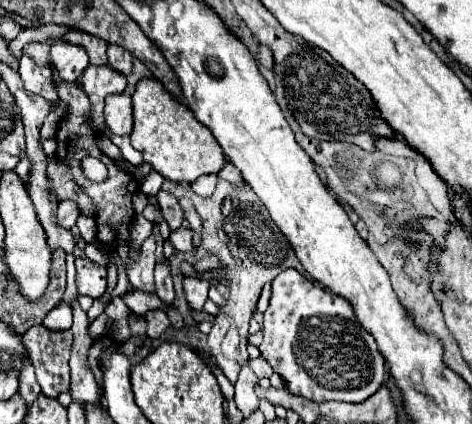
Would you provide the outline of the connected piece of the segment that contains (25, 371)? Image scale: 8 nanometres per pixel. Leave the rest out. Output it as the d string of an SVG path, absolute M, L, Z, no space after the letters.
M28 360L28 362L24 364L24 368L22 368L22 374L20 374L20 390L18 390L18 394L26 400L28 406L30 406L30 404L36 400L36 396L40 394L40 386L38 386L38 382L36 382L34 366L32 366L30 360Z

